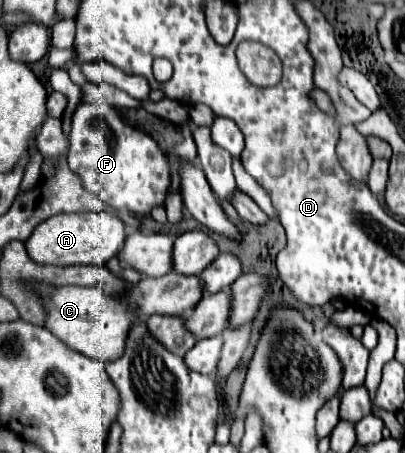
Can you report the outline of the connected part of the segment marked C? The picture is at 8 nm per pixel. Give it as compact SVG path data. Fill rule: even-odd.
M176 271L158 279L146 277L120 299L104 295L98 287L60 287L48 291L44 289L44 305L48 311L46 327L74 351L98 359L100 363L108 363L122 355L128 335L126 331L130 331L134 321L148 319L152 313L186 315L198 305L202 295L204 289L200 277L178 275Z

